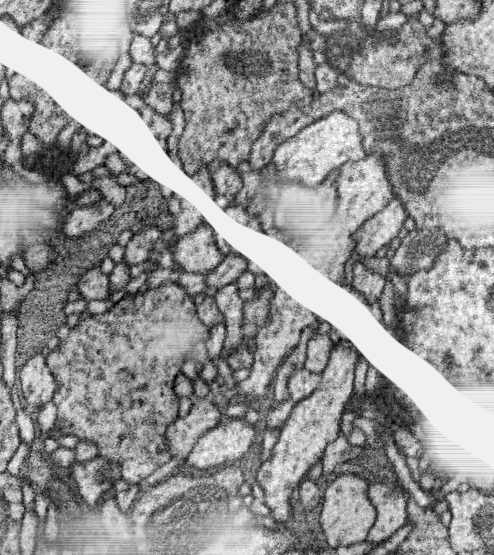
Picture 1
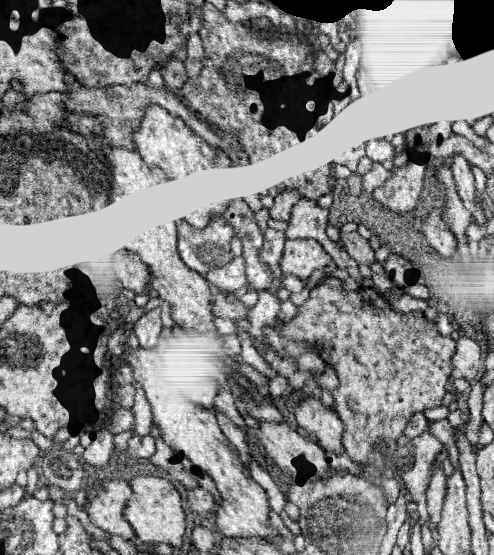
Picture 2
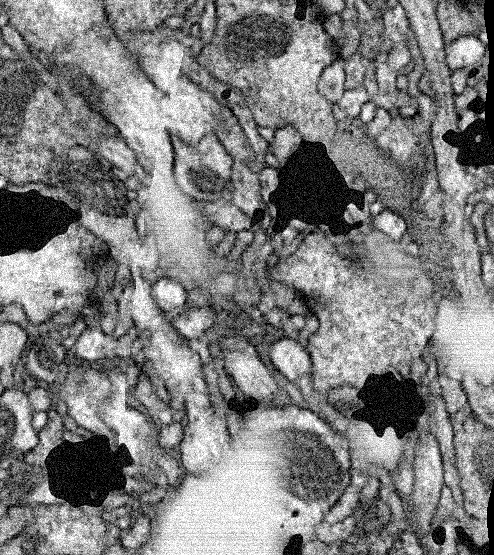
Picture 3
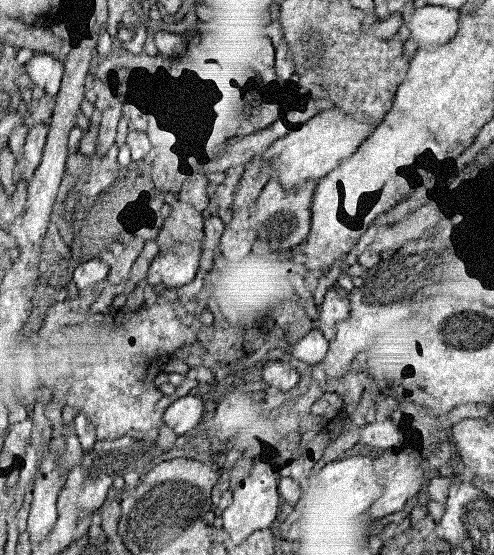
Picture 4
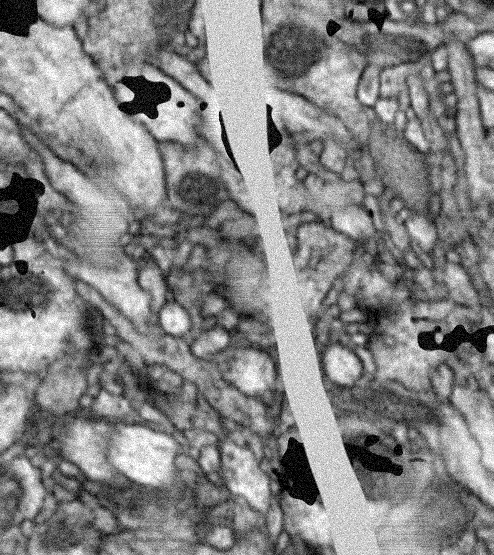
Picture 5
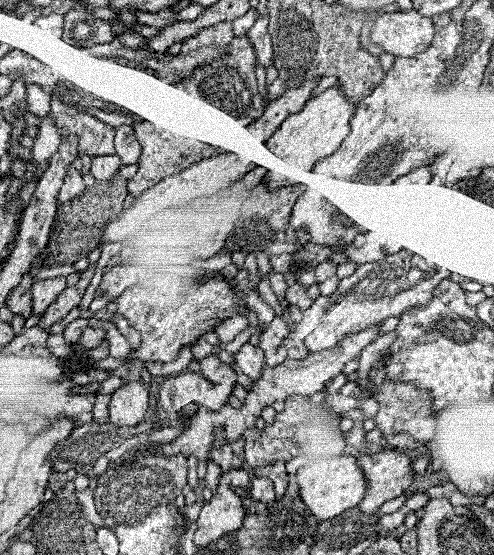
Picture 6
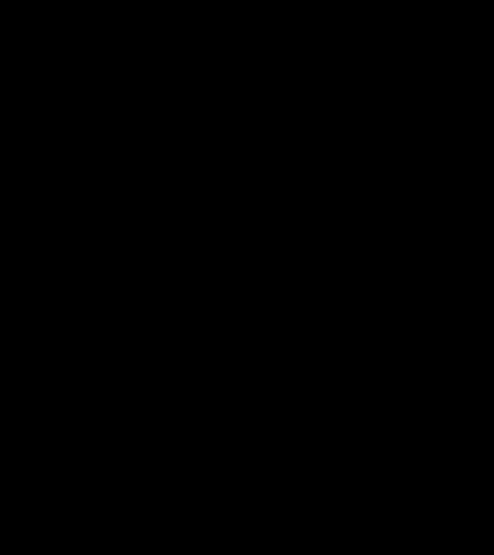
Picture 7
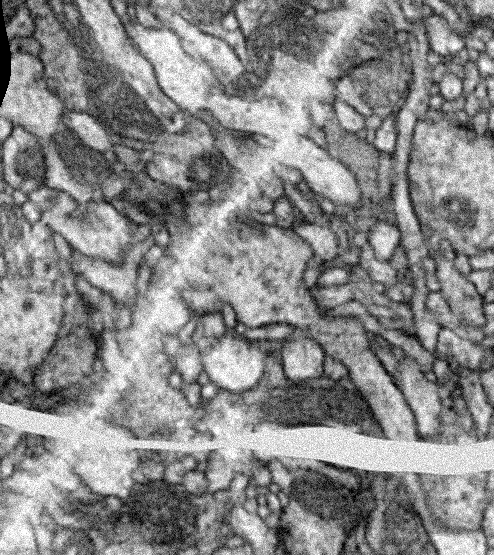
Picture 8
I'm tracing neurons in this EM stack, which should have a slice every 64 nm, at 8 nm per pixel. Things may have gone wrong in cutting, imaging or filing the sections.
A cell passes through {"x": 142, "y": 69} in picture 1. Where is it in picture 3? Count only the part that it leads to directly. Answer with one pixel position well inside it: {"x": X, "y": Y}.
{"x": 385, "y": 77}

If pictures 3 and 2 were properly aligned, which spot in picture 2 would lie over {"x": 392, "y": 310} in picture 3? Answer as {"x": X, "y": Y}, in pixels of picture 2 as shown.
{"x": 410, "y": 354}

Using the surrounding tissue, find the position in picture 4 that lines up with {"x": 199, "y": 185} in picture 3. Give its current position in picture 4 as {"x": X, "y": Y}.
{"x": 282, "y": 234}

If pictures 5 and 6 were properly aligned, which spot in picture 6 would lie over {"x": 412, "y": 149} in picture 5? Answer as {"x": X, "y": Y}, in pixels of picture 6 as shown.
{"x": 73, "y": 202}

